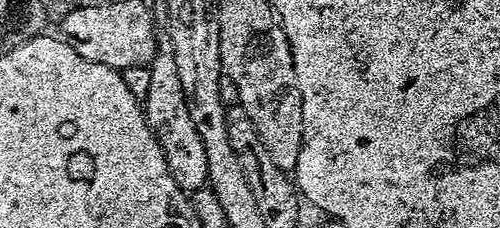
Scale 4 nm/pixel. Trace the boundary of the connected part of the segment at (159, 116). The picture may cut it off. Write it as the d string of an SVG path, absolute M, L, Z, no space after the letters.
M161 50L147 66L151 70L151 86L143 102L145 121L163 150L163 158L167 158L167 170L169 176L175 178L177 189L186 194L195 193L209 182L207 153L203 141L199 139L199 133L191 123L191 114L187 110L187 98L183 94L183 85L179 82L175 58L172 52Z

